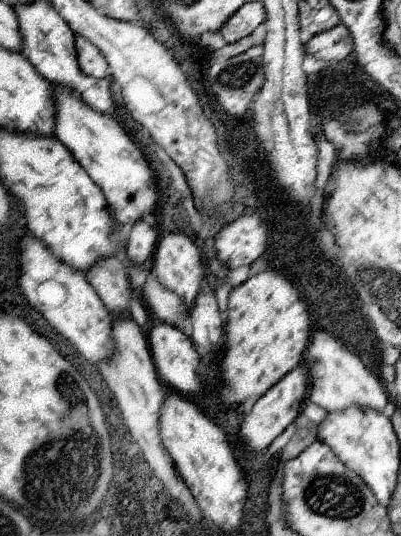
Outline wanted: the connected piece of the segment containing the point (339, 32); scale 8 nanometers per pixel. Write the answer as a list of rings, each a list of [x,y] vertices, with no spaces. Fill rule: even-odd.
[[[340,21],[330,31],[322,31],[314,35],[306,45],[306,53],[318,61],[342,61],[354,51],[354,41],[350,39],[350,31]]]

